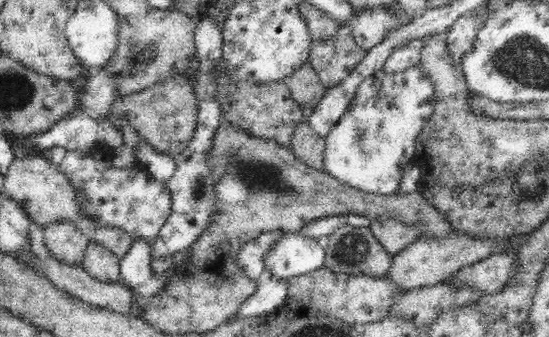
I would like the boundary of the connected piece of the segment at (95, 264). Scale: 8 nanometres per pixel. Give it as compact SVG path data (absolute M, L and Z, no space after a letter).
M89 242L81 268L101 282L117 283L118 275L121 273L120 261L111 250L97 242Z

